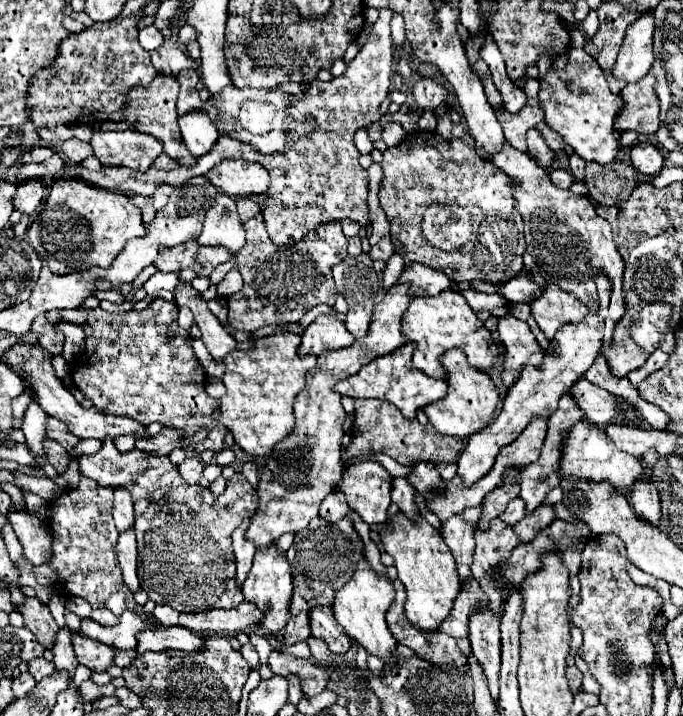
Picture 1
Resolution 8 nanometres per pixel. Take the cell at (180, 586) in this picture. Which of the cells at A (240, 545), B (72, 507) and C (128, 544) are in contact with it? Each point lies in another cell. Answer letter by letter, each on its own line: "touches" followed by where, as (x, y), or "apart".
A: touches (233, 554)
B: touches (97, 483)
C: touches (137, 559)

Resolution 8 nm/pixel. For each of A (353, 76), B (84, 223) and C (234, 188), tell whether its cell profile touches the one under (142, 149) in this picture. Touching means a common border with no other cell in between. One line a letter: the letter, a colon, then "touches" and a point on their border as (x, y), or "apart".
A: touches (128, 167)
B: apart
C: apart

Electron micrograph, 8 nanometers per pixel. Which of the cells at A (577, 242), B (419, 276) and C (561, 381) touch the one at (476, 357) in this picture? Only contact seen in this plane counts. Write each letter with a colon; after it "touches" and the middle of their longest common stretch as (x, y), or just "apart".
A: apart
B: touches (433, 295)
C: apart

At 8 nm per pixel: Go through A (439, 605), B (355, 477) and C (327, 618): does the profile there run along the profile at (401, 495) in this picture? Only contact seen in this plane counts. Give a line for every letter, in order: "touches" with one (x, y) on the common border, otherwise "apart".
A: touches (409, 517)
B: touches (391, 489)
C: apart

